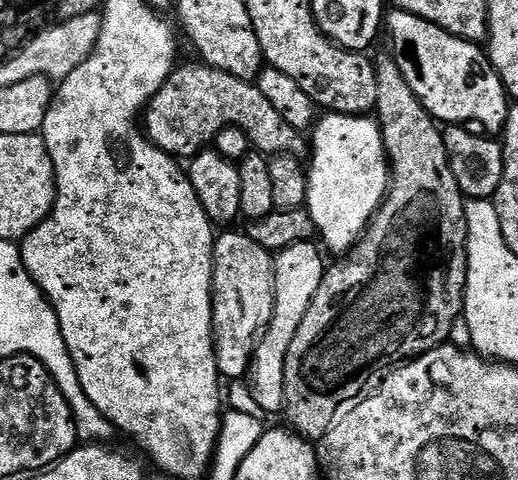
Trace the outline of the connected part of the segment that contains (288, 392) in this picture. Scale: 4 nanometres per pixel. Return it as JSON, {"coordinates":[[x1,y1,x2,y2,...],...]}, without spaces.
{"coordinates":[[391,55,375,58,374,64,376,67,376,82,378,83,378,99,376,100,374,117,380,126,380,134,384,140,384,150,388,156,390,184,388,194,385,195,384,201,380,204,379,211,368,222,363,237,356,242,351,253,343,259,337,260,340,261,337,265,329,264,325,268,322,283,318,283,318,291,314,291,314,299,310,299,310,308,307,309,306,316,298,327,298,332,294,334,294,343,290,343,290,351,286,351,282,417,289,421,287,424,290,426,291,432,298,433,305,439,323,437,327,429,332,426,333,421,336,420,342,407,355,402,365,392,364,384,376,372,379,374,381,371,391,370,405,361,413,361,415,357,421,357,426,351,437,349,439,345,445,344,452,336,454,323,462,316,464,311,464,292,466,291,466,279,468,278,468,224,466,223,466,211,464,210,466,198,458,187,458,179,454,179,454,171,450,167,450,159,446,151,441,126,436,118,430,116,422,107,418,95,414,95,414,91,410,91,410,83,406,83,406,79,402,79,402,71,398,71,398,63,394,63]]}

